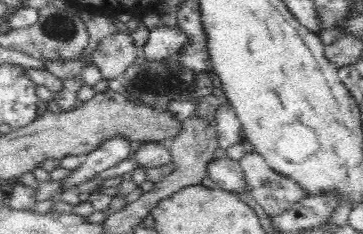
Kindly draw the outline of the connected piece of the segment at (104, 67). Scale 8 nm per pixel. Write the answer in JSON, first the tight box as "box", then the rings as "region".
{"box":[93,31,136,80],"region":[[[118,31],[99,42],[93,62],[104,79],[114,80],[136,60],[136,48],[130,34]]]}

